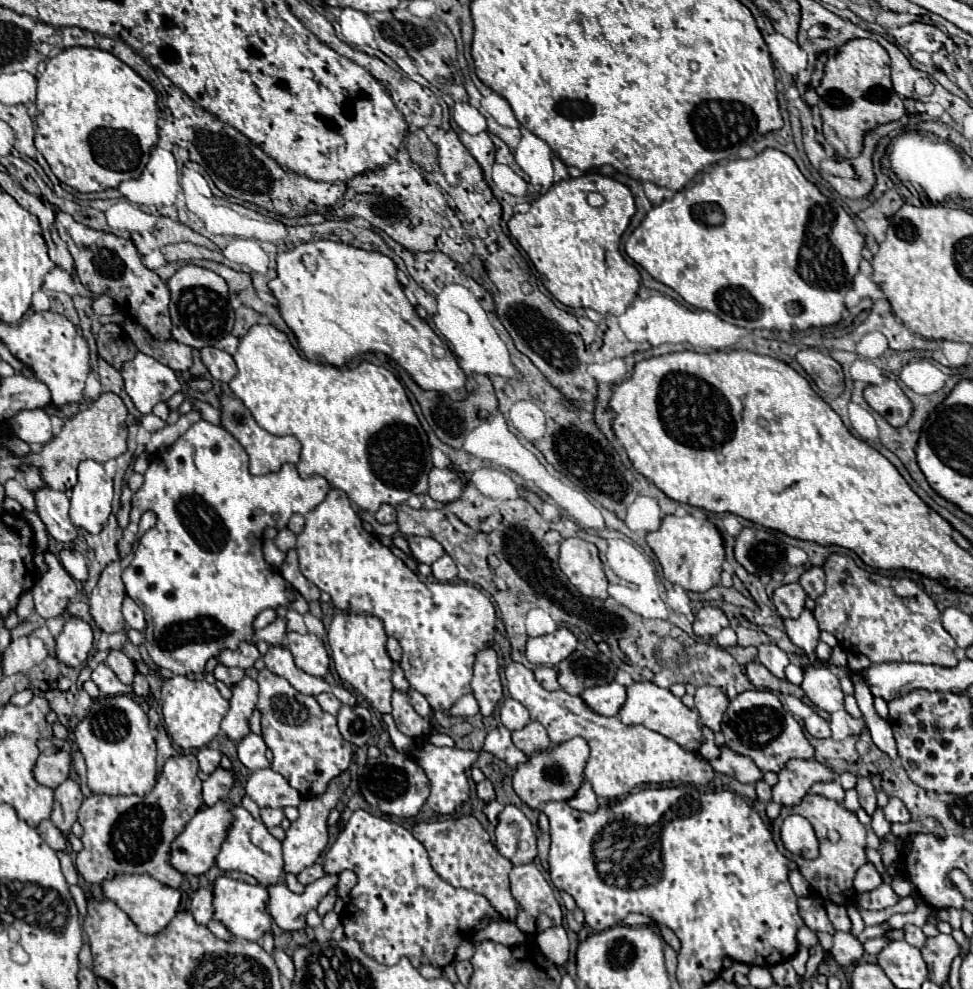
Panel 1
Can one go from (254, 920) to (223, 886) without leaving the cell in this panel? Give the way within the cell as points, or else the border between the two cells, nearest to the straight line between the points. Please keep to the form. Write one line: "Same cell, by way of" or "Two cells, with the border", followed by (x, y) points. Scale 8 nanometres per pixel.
Same cell, by way of (243, 902)

